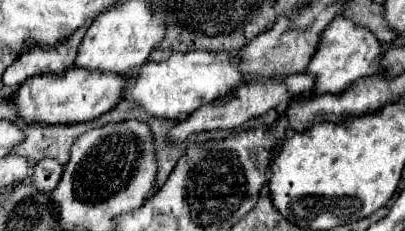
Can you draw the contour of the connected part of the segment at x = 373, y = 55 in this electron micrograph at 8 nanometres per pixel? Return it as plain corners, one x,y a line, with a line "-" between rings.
337,16
337,20
333,20
331,26
323,32
321,44
307,66
307,72
317,78
313,94
325,94
325,92
339,94
357,78
371,76
373,64
377,64
377,60
381,60
383,54
385,54
385,50
383,50
381,42
369,28
355,24
347,16

